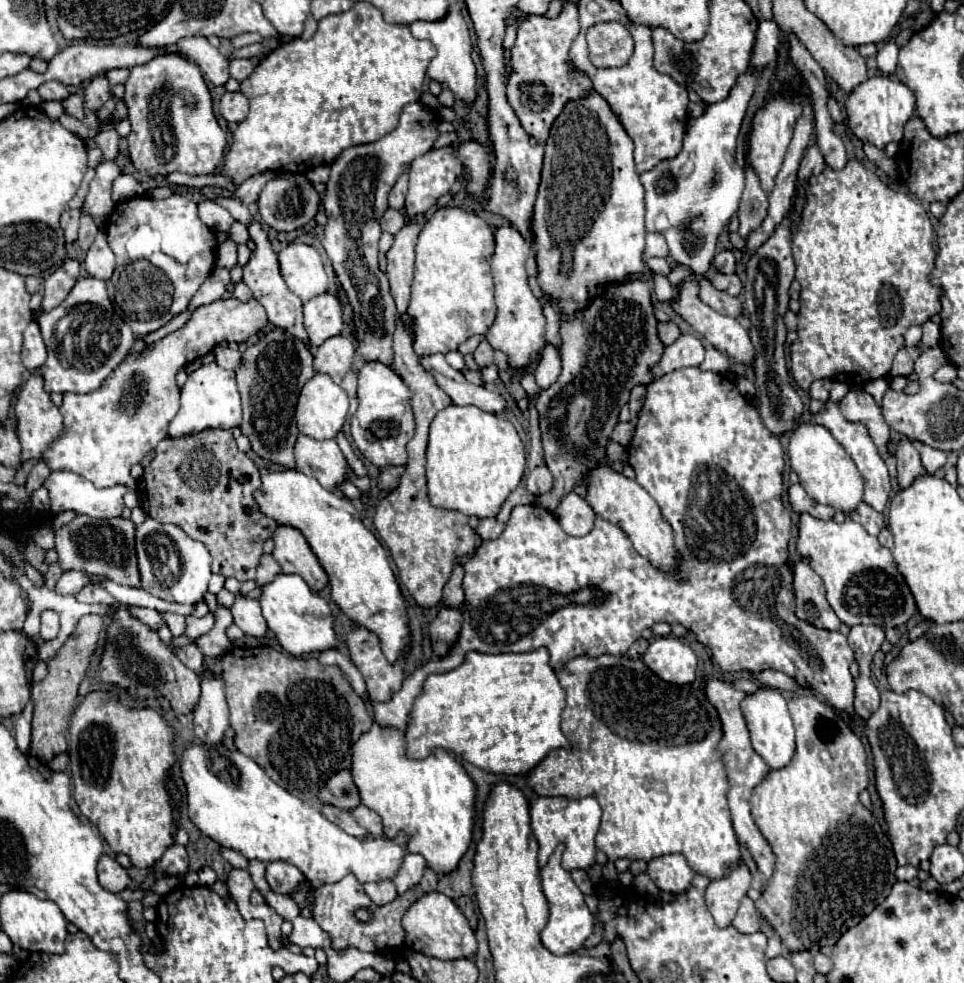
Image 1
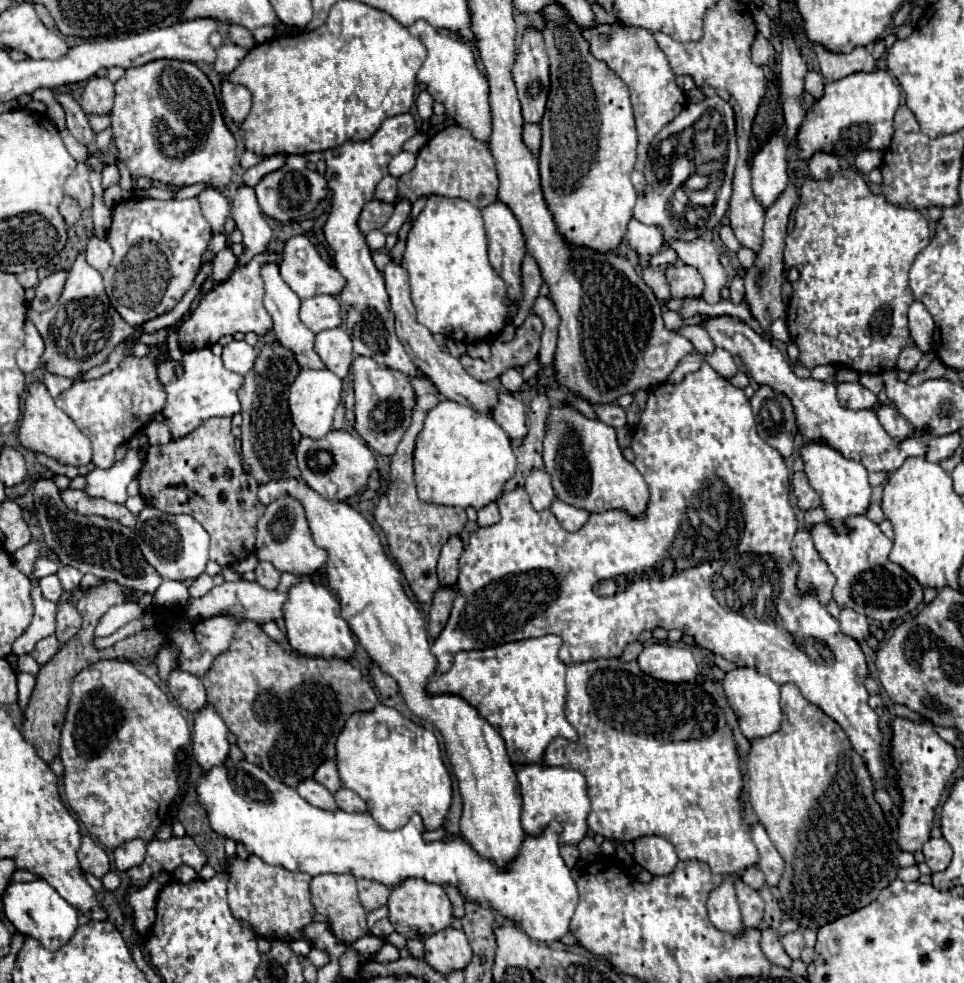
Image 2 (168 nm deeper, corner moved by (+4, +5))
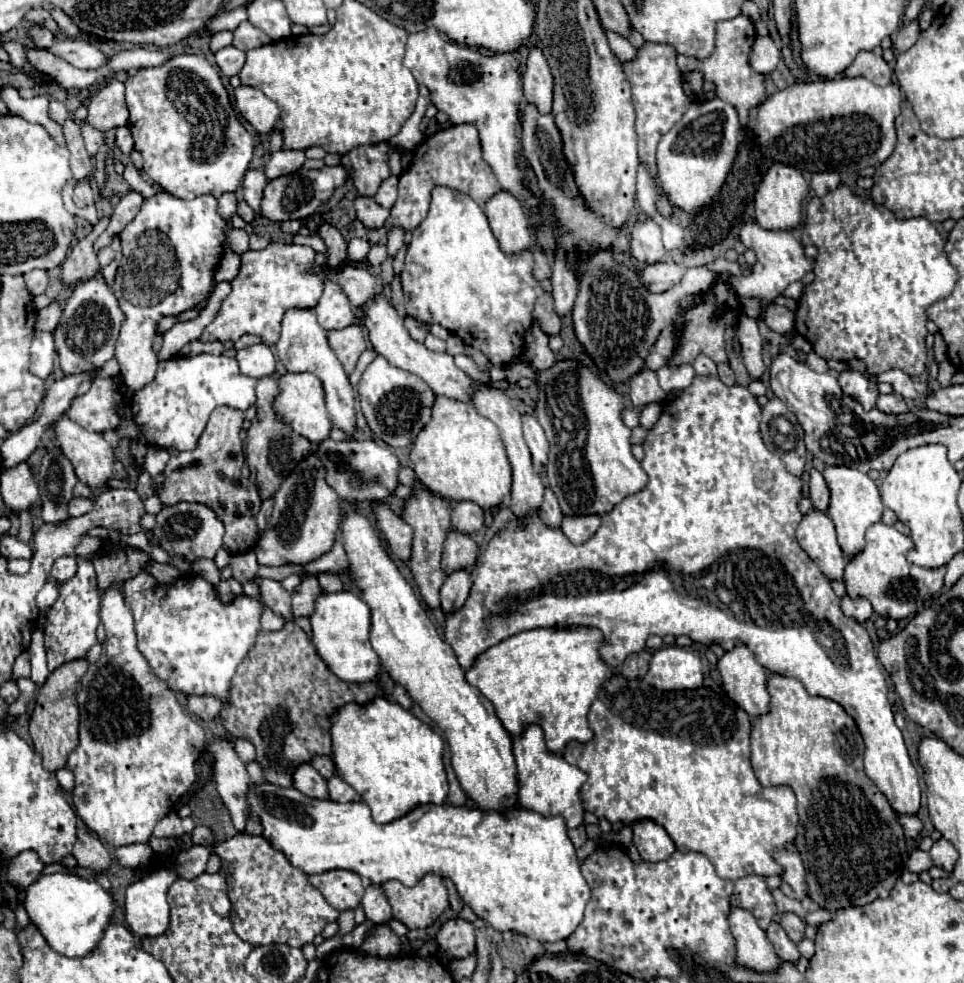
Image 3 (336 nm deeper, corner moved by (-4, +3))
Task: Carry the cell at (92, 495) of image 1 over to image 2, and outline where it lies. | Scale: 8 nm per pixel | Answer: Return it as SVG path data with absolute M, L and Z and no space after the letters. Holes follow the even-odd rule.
M127 448L127 456L123 462L115 462L109 470L93 470L85 476L83 492L89 498L105 498L115 504L125 504L127 486L133 478L137 478L141 470L141 460L133 448Z

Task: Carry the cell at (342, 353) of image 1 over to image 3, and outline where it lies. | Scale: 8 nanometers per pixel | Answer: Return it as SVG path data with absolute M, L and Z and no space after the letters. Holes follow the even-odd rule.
M351 324L347 328L329 332L329 346L333 348L337 358L341 360L345 372L351 374L355 370L355 364L357 364L361 352L367 348L367 340L363 336L361 326Z

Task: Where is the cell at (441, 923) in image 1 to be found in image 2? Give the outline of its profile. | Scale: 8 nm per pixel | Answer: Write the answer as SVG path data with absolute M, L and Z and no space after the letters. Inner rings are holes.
M409 878L405 880L401 886L393 888L391 890L391 896L389 896L389 920L393 924L393 928L403 934L407 940L413 940L413 938L429 938L445 928L451 928L453 926L453 906L443 890L441 884L433 884L433 882L427 882L427 880L417 880L417 878Z

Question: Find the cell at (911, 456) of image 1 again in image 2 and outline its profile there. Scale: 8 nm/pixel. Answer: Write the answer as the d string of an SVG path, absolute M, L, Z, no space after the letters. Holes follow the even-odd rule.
M881 406L877 410L877 418L879 418L881 426L885 428L885 432L889 432L889 436L893 436L893 440L905 440L905 436L909 436L909 432L913 432L913 426L893 406Z

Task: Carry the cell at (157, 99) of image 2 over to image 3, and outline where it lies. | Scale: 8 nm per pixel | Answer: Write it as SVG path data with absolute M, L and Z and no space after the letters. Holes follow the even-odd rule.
M173 56L157 68L141 68L125 82L125 98L129 108L129 130L135 140L135 150L143 154L143 170L163 190L181 200L191 200L203 194L219 198L225 192L235 192L253 158L253 136L239 122L229 94L217 70L203 56Z

